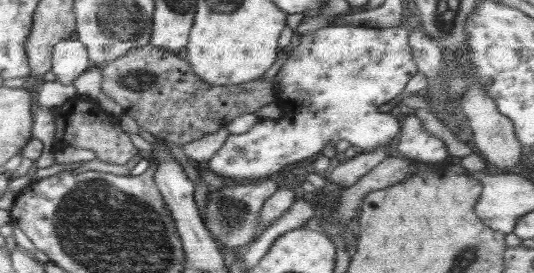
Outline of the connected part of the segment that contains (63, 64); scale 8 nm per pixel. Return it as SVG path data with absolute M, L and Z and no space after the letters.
M68 38L54 46L51 72L61 84L71 84L79 74L92 67L87 47L79 39Z

